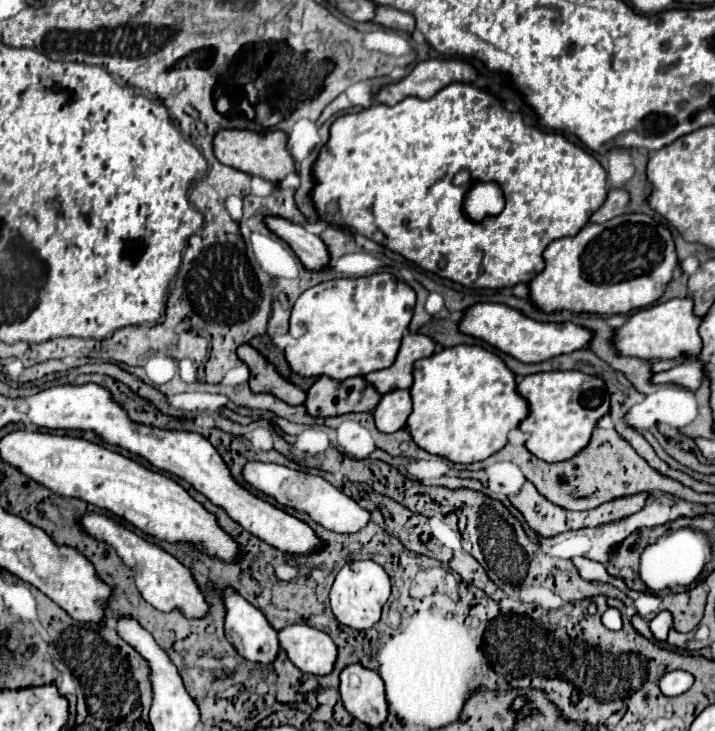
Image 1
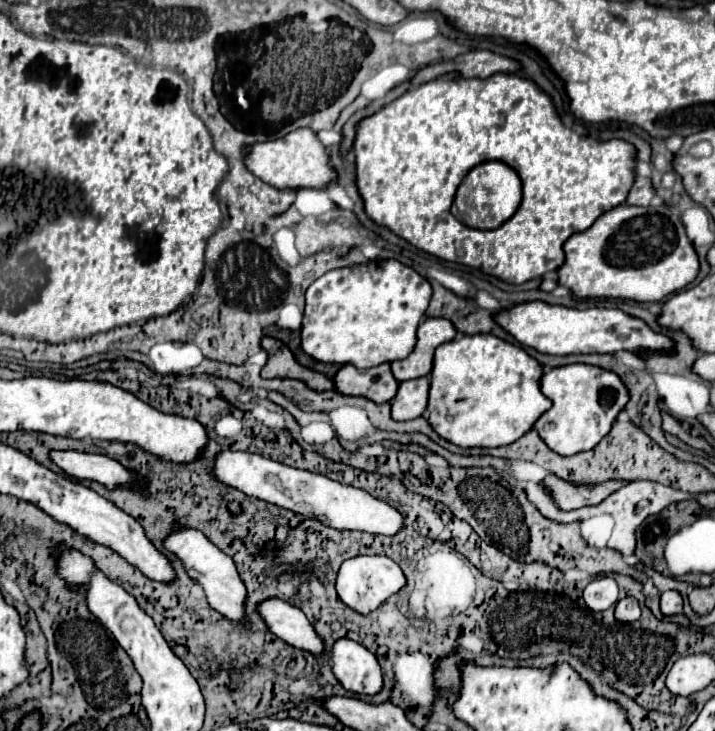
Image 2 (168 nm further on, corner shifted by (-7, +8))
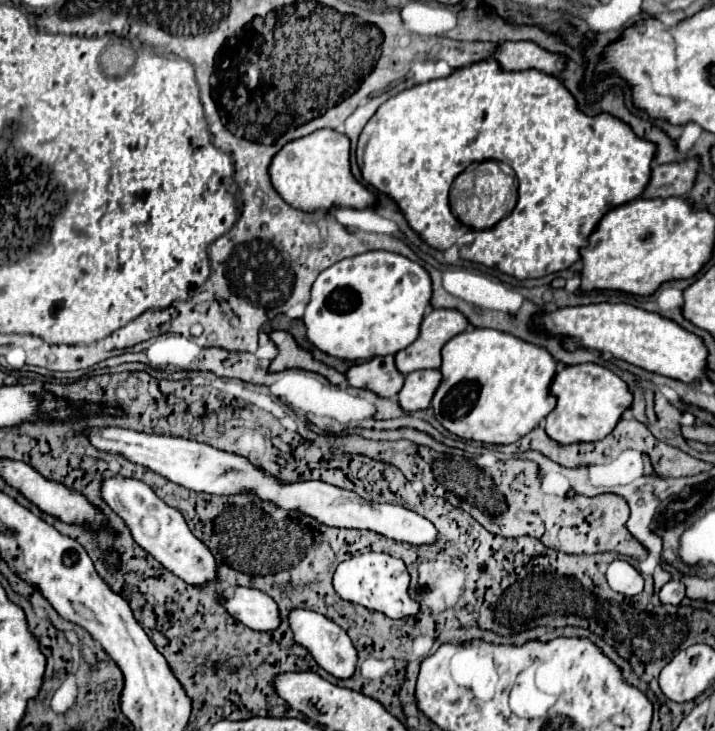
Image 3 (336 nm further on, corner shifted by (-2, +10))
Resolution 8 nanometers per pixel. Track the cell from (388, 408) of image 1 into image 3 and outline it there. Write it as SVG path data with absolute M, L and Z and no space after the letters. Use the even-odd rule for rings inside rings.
M426 369L426 371L414 371L406 375L404 387L398 393L398 403L406 413L414 413L420 409L426 409L430 405L430 399L440 385L440 371Z

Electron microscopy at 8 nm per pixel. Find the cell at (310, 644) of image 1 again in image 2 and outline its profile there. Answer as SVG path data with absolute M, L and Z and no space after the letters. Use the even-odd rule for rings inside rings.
M269 597L257 605L257 613L261 615L267 629L285 643L311 651L313 655L319 655L319 651L323 651L323 641L307 621L305 613L293 603Z

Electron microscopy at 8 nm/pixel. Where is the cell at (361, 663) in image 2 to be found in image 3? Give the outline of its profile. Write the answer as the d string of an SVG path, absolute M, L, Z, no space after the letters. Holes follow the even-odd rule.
M296 609L290 613L290 627L294 631L294 639L296 643L304 645L310 655L314 657L314 661L328 671L330 675L338 677L338 679L350 679L356 673L356 663L358 663L358 653L356 647L352 645L350 637L346 635L346 631L342 631L336 623L332 623L330 619L326 619L324 615L316 613L316 611L308 611L308 609Z

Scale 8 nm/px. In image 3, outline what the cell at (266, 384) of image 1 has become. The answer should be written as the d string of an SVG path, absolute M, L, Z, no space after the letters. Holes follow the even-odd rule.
M272 331L270 339L276 345L278 355L272 359L268 373L278 373L278 371L284 371L284 369L304 369L304 371L324 375L332 385L346 385L346 377L342 373L338 373L336 369L332 369L332 367L328 367L320 361L314 361L308 351L302 351L296 345L296 341L292 339L290 333Z

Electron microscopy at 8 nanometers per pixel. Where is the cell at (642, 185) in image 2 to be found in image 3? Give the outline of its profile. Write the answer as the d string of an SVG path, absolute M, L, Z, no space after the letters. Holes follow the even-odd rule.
M696 159L654 165L650 173L650 181L642 193L642 199L656 199L656 197L684 197L688 195L694 175L698 169Z

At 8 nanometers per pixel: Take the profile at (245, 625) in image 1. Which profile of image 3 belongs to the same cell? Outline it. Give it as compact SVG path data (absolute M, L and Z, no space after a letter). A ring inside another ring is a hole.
M104 479L102 481L102 497L104 501L126 521L126 525L132 531L134 541L146 549L152 557L156 557L166 569L170 569L174 575L182 577L188 585L206 585L214 579L218 579L218 565L214 561L214 555L210 549L206 549L206 543L194 537L190 533L182 513L178 509L166 505L162 499L156 497L156 493L142 481L136 479Z

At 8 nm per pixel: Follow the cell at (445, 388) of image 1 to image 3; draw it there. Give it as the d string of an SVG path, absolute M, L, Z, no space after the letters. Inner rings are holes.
M468 329L452 337L442 347L442 381L432 397L430 407L444 429L460 439L472 439L480 443L506 445L514 443L530 433L556 405L556 399L548 393L548 385L556 373L556 361L552 355L536 345L520 341L514 335L496 329Z

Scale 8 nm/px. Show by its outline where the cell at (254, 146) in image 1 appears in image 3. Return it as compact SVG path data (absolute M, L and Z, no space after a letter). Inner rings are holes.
M318 129L306 137L288 141L270 161L272 187L292 207L304 211L328 211L332 207L366 209L374 195L362 187L350 171L350 141L334 129Z

